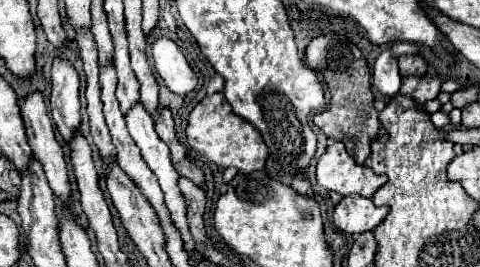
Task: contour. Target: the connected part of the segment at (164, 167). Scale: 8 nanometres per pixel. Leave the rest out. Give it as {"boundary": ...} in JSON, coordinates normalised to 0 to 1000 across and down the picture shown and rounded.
{"boundary":[[[283,386],[283,393],[263,423],[263,468],[267,468],[267,491],[271,491],[275,521],[279,521],[279,536],[292,551],[300,603],[308,610],[308,625],[313,625],[313,633],[321,640],[321,655],[329,663],[329,685],[333,685],[338,723],[342,723],[342,760],[346,760],[346,775],[350,775],[350,790],[354,790],[358,828],[363,828],[367,850],[371,850],[375,880],[383,888],[388,933],[392,933],[392,940],[404,940],[404,903],[396,895],[396,865],[392,865],[392,843],[388,843],[388,768],[383,768],[379,723],[371,715],[371,663],[375,663],[375,655],[371,655],[367,633],[358,625],[358,596],[354,596],[350,551],[338,536],[338,521],[329,521],[329,506],[325,506],[325,491],[321,491],[321,446],[317,446],[317,431],[300,408],[296,386]]]}

